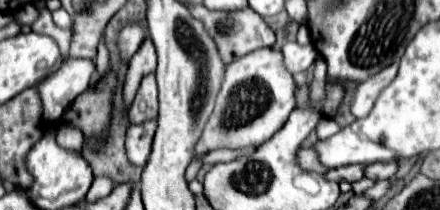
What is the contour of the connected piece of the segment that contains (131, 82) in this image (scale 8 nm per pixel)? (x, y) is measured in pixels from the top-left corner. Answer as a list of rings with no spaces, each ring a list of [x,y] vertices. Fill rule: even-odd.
[[[146,36],[142,46],[138,48],[138,52],[130,58],[130,68],[128,68],[128,76],[126,76],[126,84],[124,84],[124,102],[126,106],[132,104],[132,98],[140,86],[140,80],[156,70],[156,50],[152,40]]]

